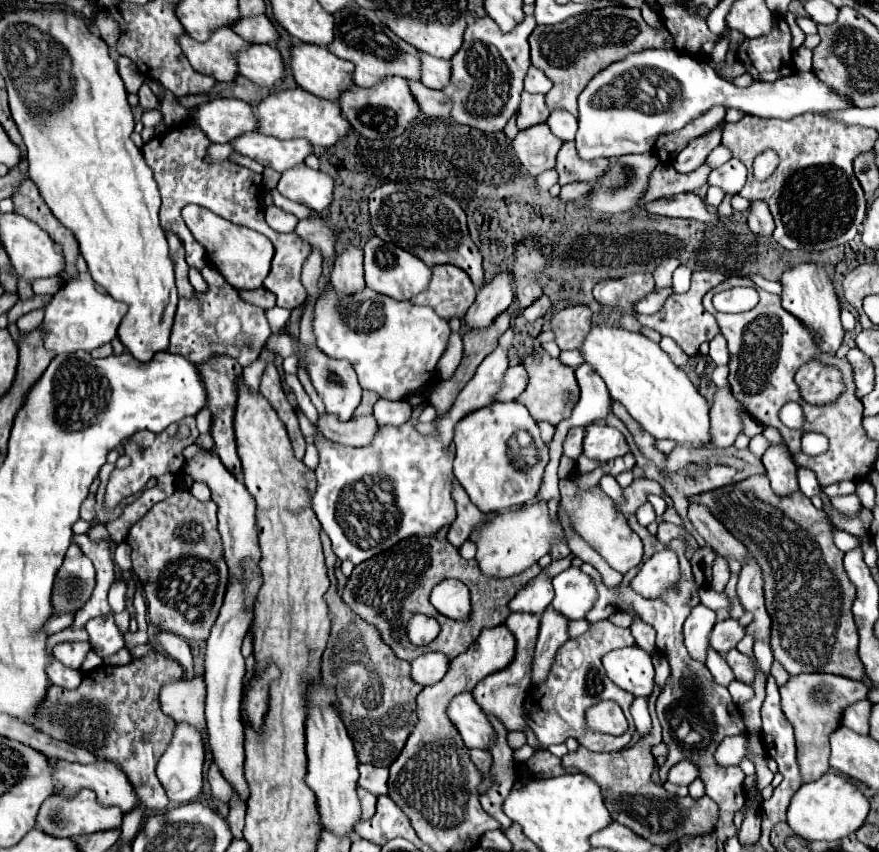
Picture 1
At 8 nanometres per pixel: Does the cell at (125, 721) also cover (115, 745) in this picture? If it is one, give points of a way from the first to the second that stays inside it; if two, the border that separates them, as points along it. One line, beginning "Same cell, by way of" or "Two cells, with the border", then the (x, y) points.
Same cell, by way of (112, 732)

